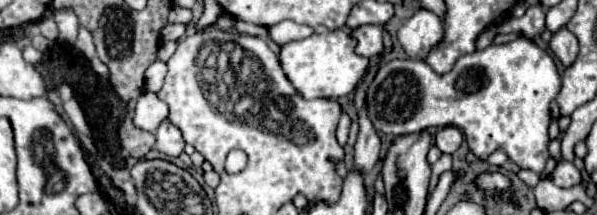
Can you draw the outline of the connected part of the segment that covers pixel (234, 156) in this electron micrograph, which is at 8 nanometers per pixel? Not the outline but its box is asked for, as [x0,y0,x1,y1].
[225,150,247,173]

